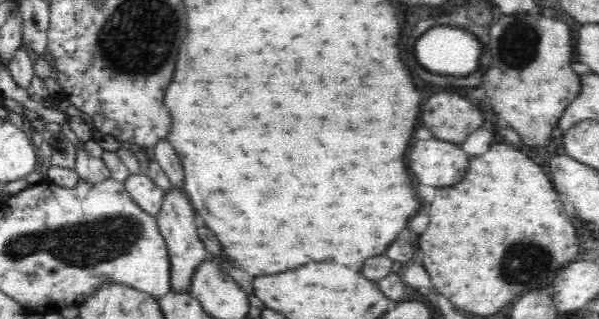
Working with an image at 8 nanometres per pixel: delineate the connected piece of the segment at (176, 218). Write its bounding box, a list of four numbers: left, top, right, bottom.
[157,186,209,293]

